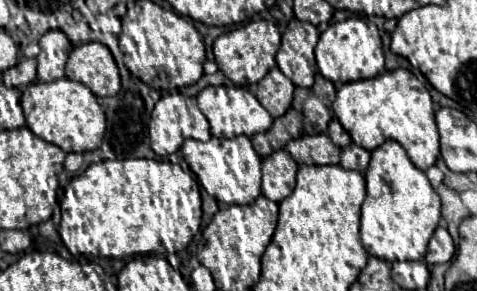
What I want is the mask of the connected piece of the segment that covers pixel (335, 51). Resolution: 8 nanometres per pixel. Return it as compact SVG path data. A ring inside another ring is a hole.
M361 16L347 18L343 22L333 22L321 36L315 46L315 58L319 72L333 84L345 84L353 80L375 78L385 70L381 38L377 26Z

